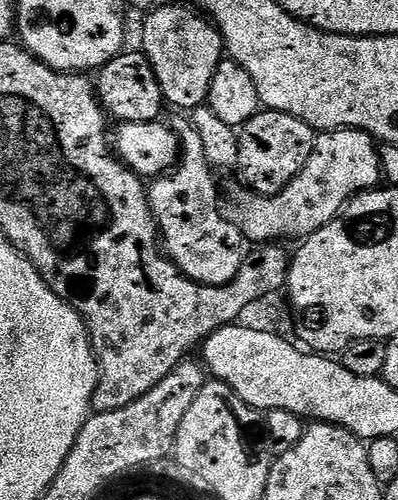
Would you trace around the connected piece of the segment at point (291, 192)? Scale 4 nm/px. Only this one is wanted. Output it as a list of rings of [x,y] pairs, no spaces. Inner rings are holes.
[[[342,127],[320,132],[313,140],[313,152],[307,165],[278,195],[254,195],[242,190],[237,199],[235,222],[250,244],[260,245],[285,239],[304,241],[323,225],[331,222],[346,203],[362,191],[376,188],[382,182],[378,144],[367,131]]]

